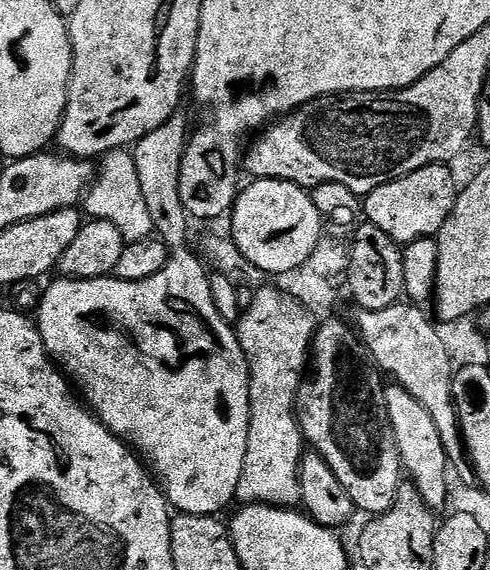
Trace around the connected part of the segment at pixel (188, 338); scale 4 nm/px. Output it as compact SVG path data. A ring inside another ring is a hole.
M184 105L179 106L169 120L161 124L155 131L150 131L132 149L136 169L138 169L138 178L140 179L140 184L142 184L142 191L153 219L154 231L171 251L167 265L158 274L139 281L121 281L113 275L80 279L63 276L59 279L60 281L54 281L47 287L46 294L43 295L42 302L38 305L36 324L42 336L46 352L69 374L73 384L77 386L80 393L80 388L82 388L83 394L81 393L81 396L92 406L94 416L115 437L119 437L121 441L126 442L127 445L133 447L141 454L145 464L160 478L160 488L165 493L166 500L170 502L171 506L178 513L213 517L221 514L221 509L228 508L230 500L233 502L238 496L240 475L244 471L244 455L248 451L250 368L246 362L244 351L238 342L235 326L231 322L225 321L220 315L220 311L216 311L216 303L212 303L212 287L210 286L210 273L207 266L197 252L189 253L188 250L183 249L188 243L188 223L190 223L189 213L183 206L183 200L180 199L180 171L185 165L186 142L190 135L190 130L188 131L188 111L186 108L187 106Z

